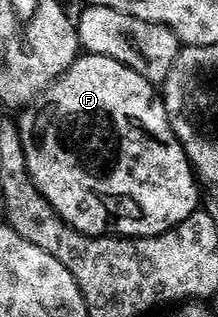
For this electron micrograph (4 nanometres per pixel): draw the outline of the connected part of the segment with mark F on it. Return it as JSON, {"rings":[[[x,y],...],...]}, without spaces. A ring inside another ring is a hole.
{"rings":[[[84,53],[69,68],[68,72],[52,85],[47,92],[46,98],[40,104],[42,104],[40,112],[33,119],[19,120],[18,123],[20,139],[24,143],[24,156],[28,162],[28,172],[31,173],[32,180],[37,189],[42,193],[42,197],[46,197],[48,204],[74,230],[81,231],[84,235],[94,235],[97,237],[112,236],[126,239],[149,239],[150,237],[165,235],[166,232],[174,230],[175,227],[180,227],[194,212],[201,210],[201,184],[198,182],[197,172],[194,170],[191,161],[188,160],[185,144],[180,144],[182,142],[181,136],[176,135],[170,125],[170,117],[166,113],[166,105],[157,84],[151,83],[146,77],[142,77],[142,73],[122,65],[122,61],[114,61],[114,57],[98,57],[97,55]],[[112,198],[125,199],[126,202],[133,203],[136,207],[115,207],[112,203],[100,203],[100,199]]]}

